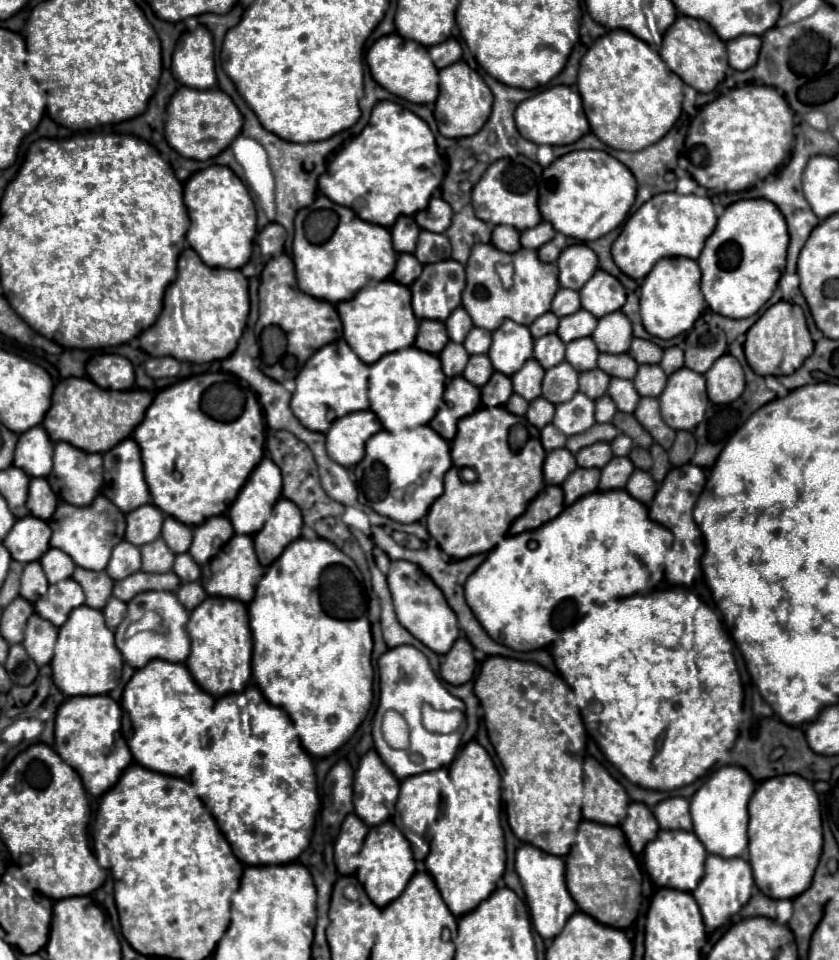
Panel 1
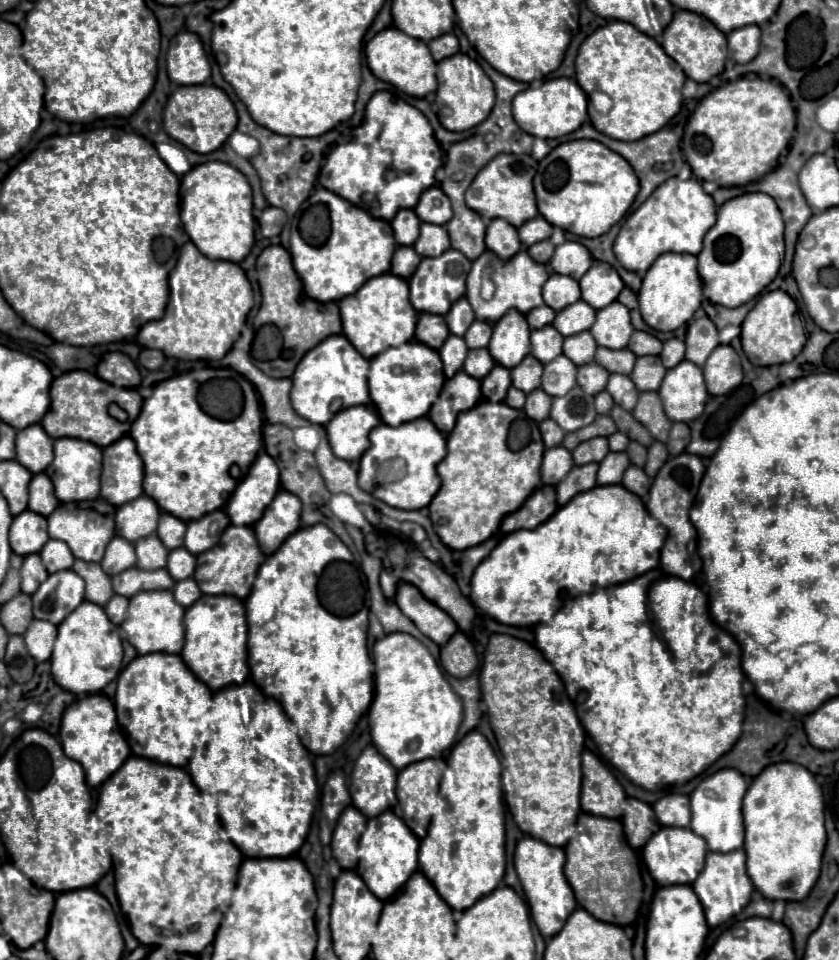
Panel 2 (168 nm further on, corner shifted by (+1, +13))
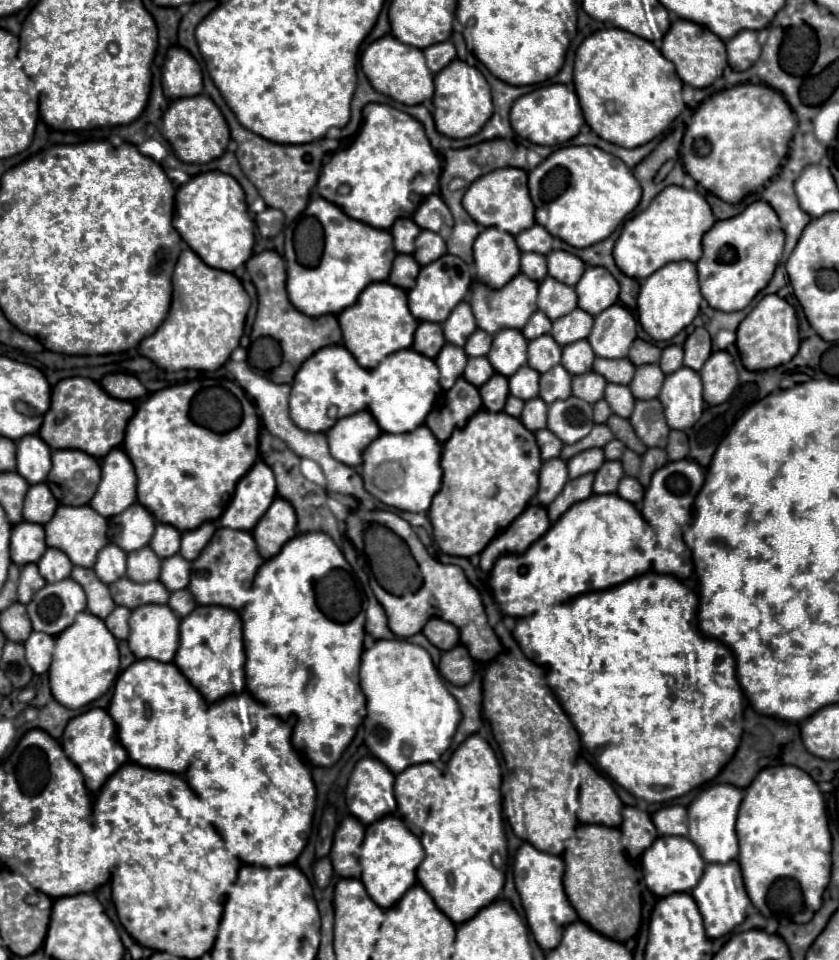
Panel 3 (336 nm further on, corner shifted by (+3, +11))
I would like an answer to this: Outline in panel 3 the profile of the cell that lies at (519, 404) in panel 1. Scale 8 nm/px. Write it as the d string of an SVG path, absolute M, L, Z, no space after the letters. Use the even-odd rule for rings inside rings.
M510 395L510 397L508 397L508 401L506 401L506 407L504 407L504 411L506 411L508 415L520 417L520 413L522 413L522 407L524 407L524 401L522 401L522 399L518 399L518 397L514 397L514 395Z

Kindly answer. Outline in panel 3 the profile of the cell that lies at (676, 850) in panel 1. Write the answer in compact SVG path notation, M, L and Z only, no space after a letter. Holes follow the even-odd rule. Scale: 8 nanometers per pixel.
M676 835L658 837L642 855L644 881L646 881L648 889L658 897L692 891L694 883L698 883L698 879L702 877L704 865L706 863L704 863L702 855L700 855L698 847L688 837L676 837Z

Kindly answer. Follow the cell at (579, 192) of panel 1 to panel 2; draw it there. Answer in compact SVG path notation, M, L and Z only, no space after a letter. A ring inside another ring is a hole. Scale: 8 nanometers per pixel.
M576 139L552 149L534 177L534 193L540 215L554 227L578 237L600 237L616 225L638 195L638 177L630 163L592 139Z

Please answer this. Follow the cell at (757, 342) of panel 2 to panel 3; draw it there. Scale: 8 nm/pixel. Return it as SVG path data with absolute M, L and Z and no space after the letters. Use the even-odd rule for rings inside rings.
M766 295L740 323L738 331L738 351L742 357L742 363L748 371L764 371L772 367L780 367L788 363L796 353L800 345L800 335L798 335L798 319L796 311L792 305L788 305L782 297L778 295Z

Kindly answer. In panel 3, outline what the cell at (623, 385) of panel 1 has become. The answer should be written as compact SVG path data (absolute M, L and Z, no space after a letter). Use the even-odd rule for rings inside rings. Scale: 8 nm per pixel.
M608 383L606 391L604 391L604 399L610 403L610 407L612 407L612 411L616 415L622 415L622 417L630 417L632 415L636 399L634 399L634 395L632 395L628 385Z

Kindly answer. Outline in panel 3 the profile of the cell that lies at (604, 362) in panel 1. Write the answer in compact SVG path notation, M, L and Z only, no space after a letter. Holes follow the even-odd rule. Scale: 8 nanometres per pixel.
M596 357L594 371L598 371L610 383L628 385L634 377L636 367L630 363L630 359L602 359L602 357Z

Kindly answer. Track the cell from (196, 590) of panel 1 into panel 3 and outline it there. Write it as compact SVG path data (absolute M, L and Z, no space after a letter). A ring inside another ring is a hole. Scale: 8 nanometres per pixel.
M180 589L180 591L174 591L170 595L170 601L168 601L168 607L178 615L178 617L186 617L194 607L196 607L196 601L192 597L192 593L188 589Z

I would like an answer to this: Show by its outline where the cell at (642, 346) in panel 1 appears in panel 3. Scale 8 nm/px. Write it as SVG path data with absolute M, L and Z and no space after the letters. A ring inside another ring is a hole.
M636 339L630 347L628 359L638 367L638 365L644 365L644 363L658 363L660 355L662 355L662 351L656 345L646 343L642 339Z

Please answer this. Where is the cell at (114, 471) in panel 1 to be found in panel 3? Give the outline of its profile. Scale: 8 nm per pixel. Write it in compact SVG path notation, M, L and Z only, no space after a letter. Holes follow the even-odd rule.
M114 447L102 459L102 481L90 505L104 517L122 513L136 501L136 473L128 455Z

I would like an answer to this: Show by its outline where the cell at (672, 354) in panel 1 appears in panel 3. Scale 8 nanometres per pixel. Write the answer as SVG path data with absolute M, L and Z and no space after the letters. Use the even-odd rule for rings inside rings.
M670 345L670 347L666 347L666 349L662 351L662 359L660 359L660 367L662 367L662 371L664 371L666 375L678 371L678 369L682 367L682 357L684 357L682 347L678 347L678 345Z

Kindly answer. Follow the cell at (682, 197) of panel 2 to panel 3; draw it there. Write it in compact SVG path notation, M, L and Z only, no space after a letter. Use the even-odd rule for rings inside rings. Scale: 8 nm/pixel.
M668 185L652 199L648 209L624 223L614 245L614 261L618 269L632 279L646 279L670 261L688 259L696 263L702 257L702 237L714 221L708 201L696 189Z

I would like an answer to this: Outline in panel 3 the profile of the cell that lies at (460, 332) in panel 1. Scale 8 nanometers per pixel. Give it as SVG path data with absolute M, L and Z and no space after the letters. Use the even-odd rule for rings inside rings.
M462 301L458 303L458 307L454 307L446 323L442 323L442 329L448 343L460 345L460 347L462 343L466 343L466 339L476 331L476 319L468 301Z

